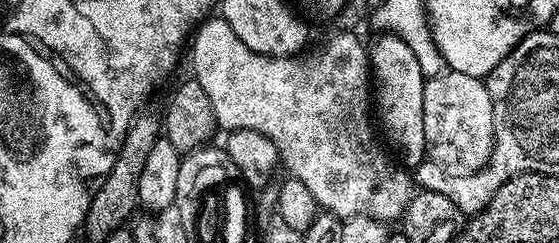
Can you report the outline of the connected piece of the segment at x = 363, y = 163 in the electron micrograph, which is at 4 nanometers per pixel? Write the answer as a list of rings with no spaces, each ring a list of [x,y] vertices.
[[[211,16],[194,31],[193,37],[190,39],[190,42],[192,41],[191,66],[195,69],[193,78],[194,81],[201,84],[201,88],[205,88],[205,96],[209,96],[209,104],[213,104],[216,123],[222,129],[224,126],[224,131],[227,132],[232,130],[252,130],[253,132],[261,132],[261,136],[269,136],[269,140],[273,140],[273,144],[279,153],[282,169],[287,169],[286,173],[290,177],[301,180],[301,184],[305,184],[305,188],[309,188],[309,192],[313,192],[315,201],[319,203],[326,213],[333,214],[340,220],[346,220],[352,217],[353,212],[358,212],[360,215],[367,215],[384,224],[398,223],[407,211],[407,205],[411,203],[411,199],[417,193],[417,183],[414,177],[394,157],[391,159],[383,151],[384,143],[382,141],[379,143],[375,139],[377,126],[373,121],[373,79],[369,65],[368,47],[365,42],[363,46],[362,40],[358,38],[358,33],[335,32],[333,34],[332,38],[316,54],[304,53],[302,56],[292,56],[290,58],[270,58],[269,56],[261,56],[257,52],[253,52],[253,48],[245,48],[245,44],[241,44],[241,39],[237,36],[237,32],[233,32],[233,28],[229,28],[226,20],[221,16]]]

